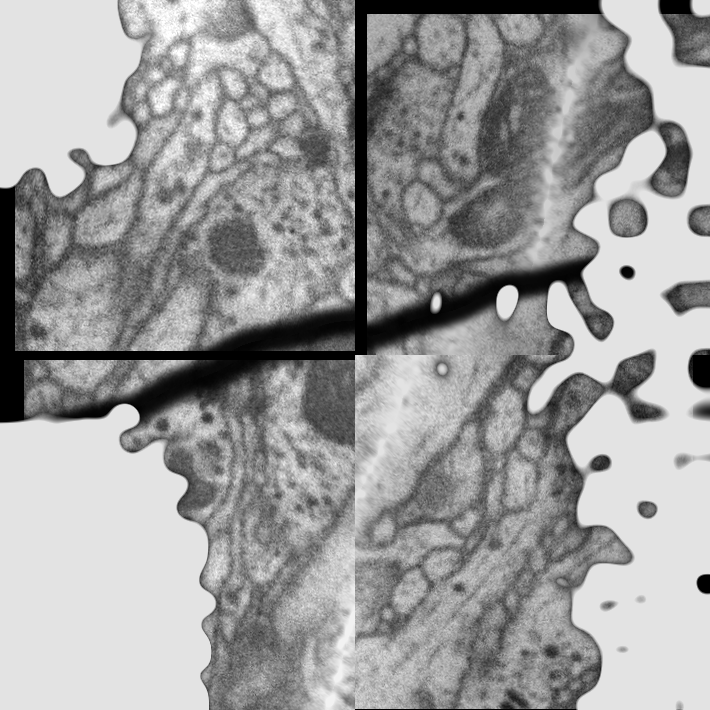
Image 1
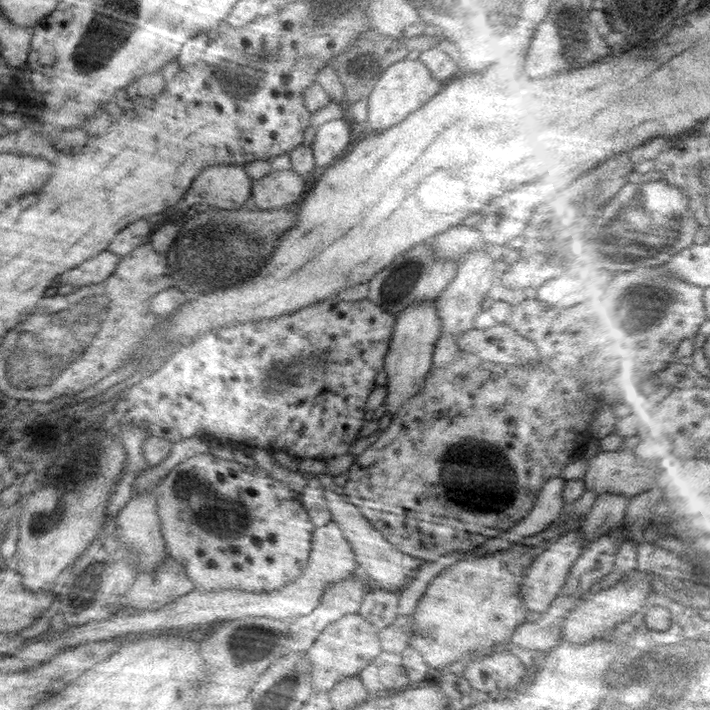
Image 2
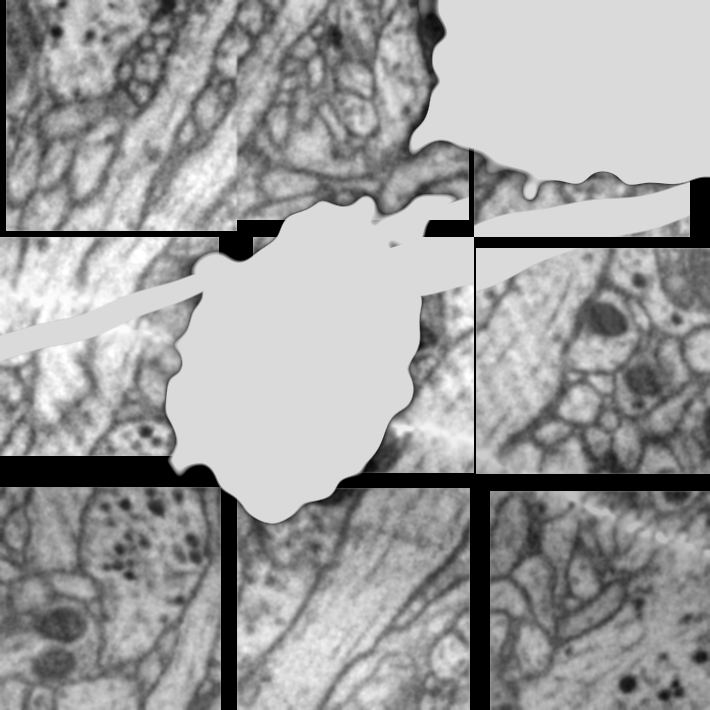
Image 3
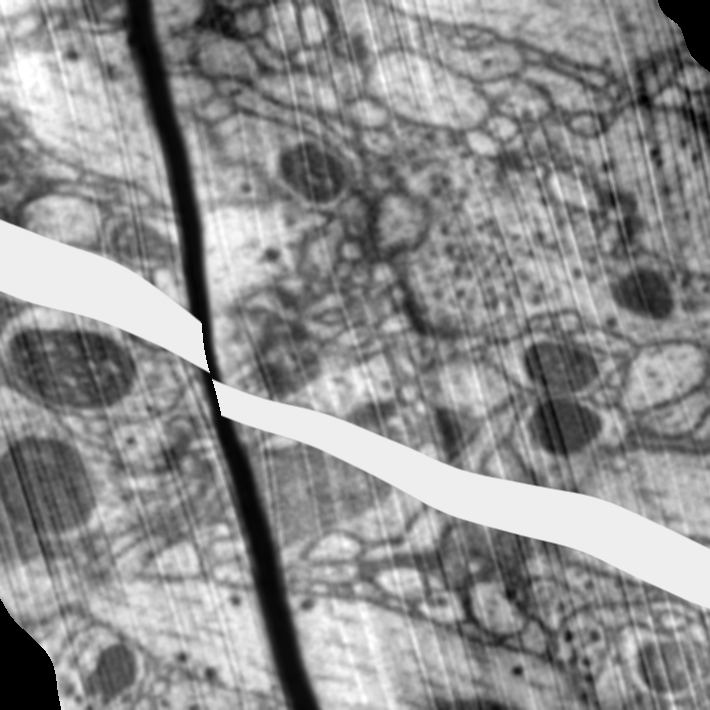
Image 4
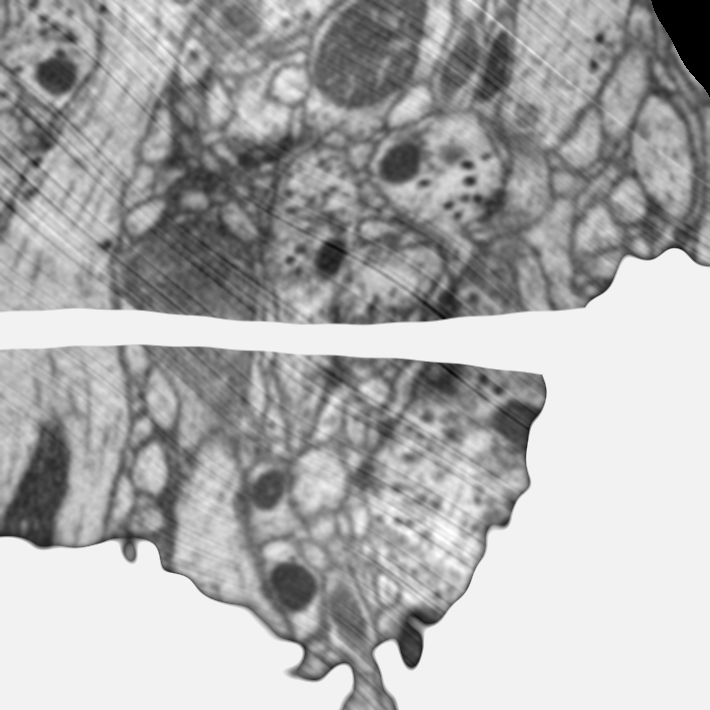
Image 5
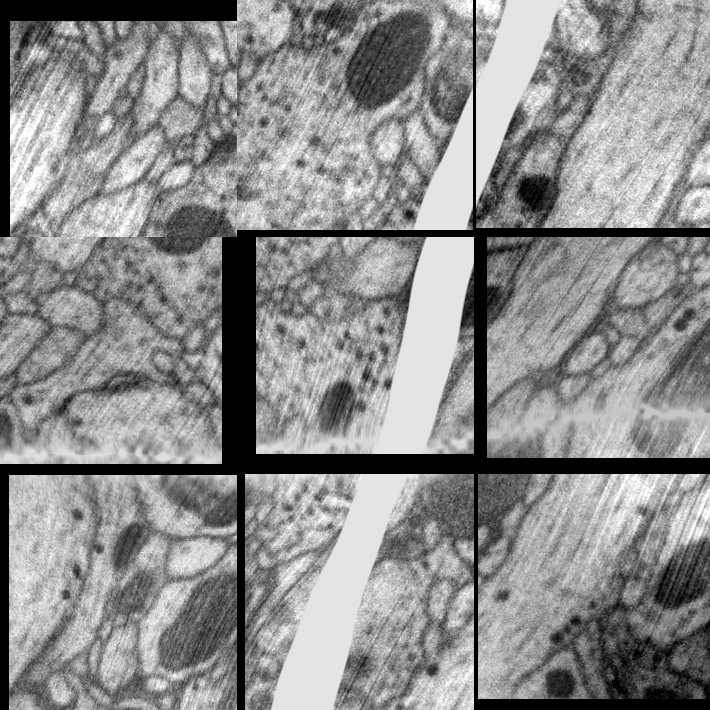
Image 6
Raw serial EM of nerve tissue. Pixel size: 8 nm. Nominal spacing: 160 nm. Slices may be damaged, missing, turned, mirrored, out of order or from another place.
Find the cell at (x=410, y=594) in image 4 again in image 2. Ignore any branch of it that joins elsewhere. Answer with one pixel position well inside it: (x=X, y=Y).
(x=331, y=140)

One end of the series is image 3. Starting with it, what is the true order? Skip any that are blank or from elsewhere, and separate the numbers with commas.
3, 1, 2, 6, 5, 4

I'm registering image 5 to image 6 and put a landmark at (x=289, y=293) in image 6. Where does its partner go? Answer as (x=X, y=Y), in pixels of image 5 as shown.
(x=404, y=371)

